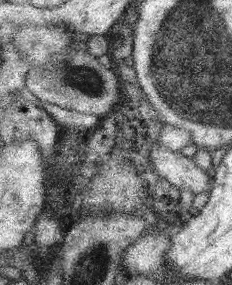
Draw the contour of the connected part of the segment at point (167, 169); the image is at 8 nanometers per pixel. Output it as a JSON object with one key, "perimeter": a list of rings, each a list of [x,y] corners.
{"perimeter":[[[161,142],[153,143],[151,148],[153,148],[151,160],[155,164],[155,172],[173,185],[182,190],[194,191],[196,194],[205,193],[214,187],[214,177],[199,167],[193,157],[171,150]]]}

